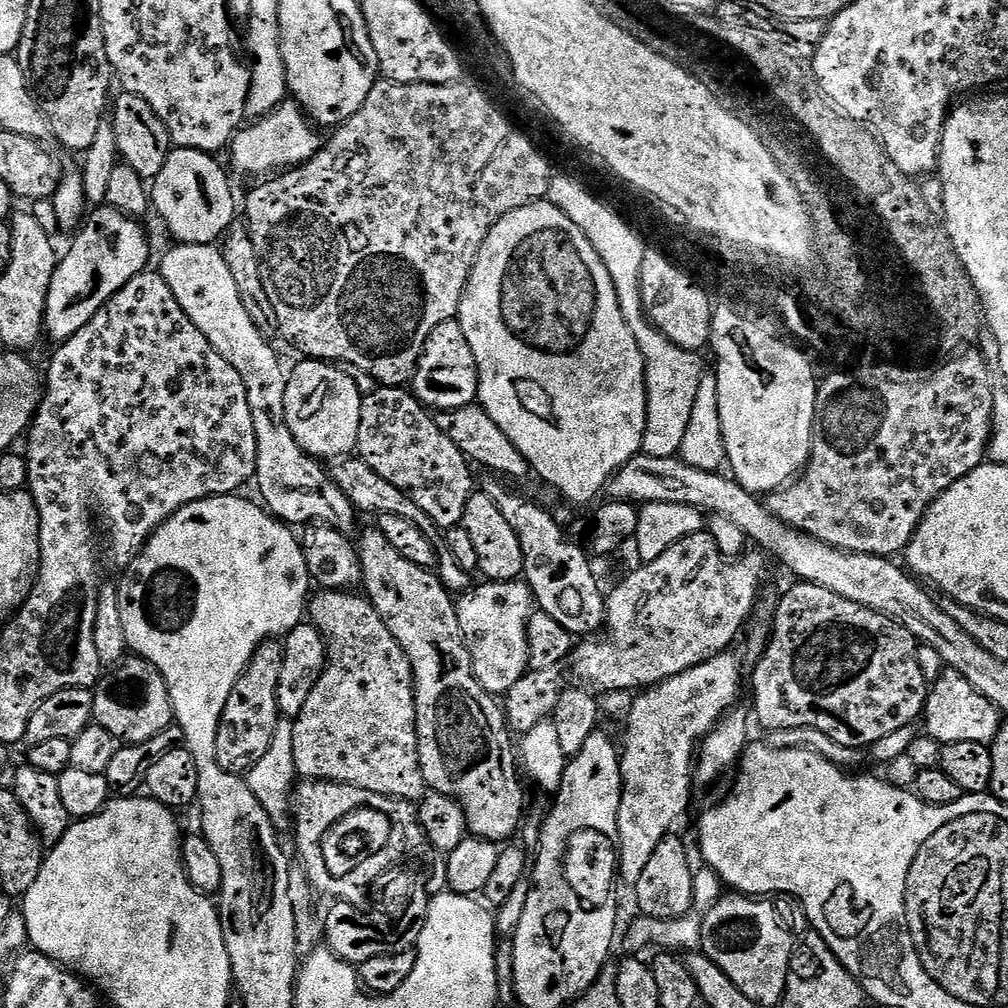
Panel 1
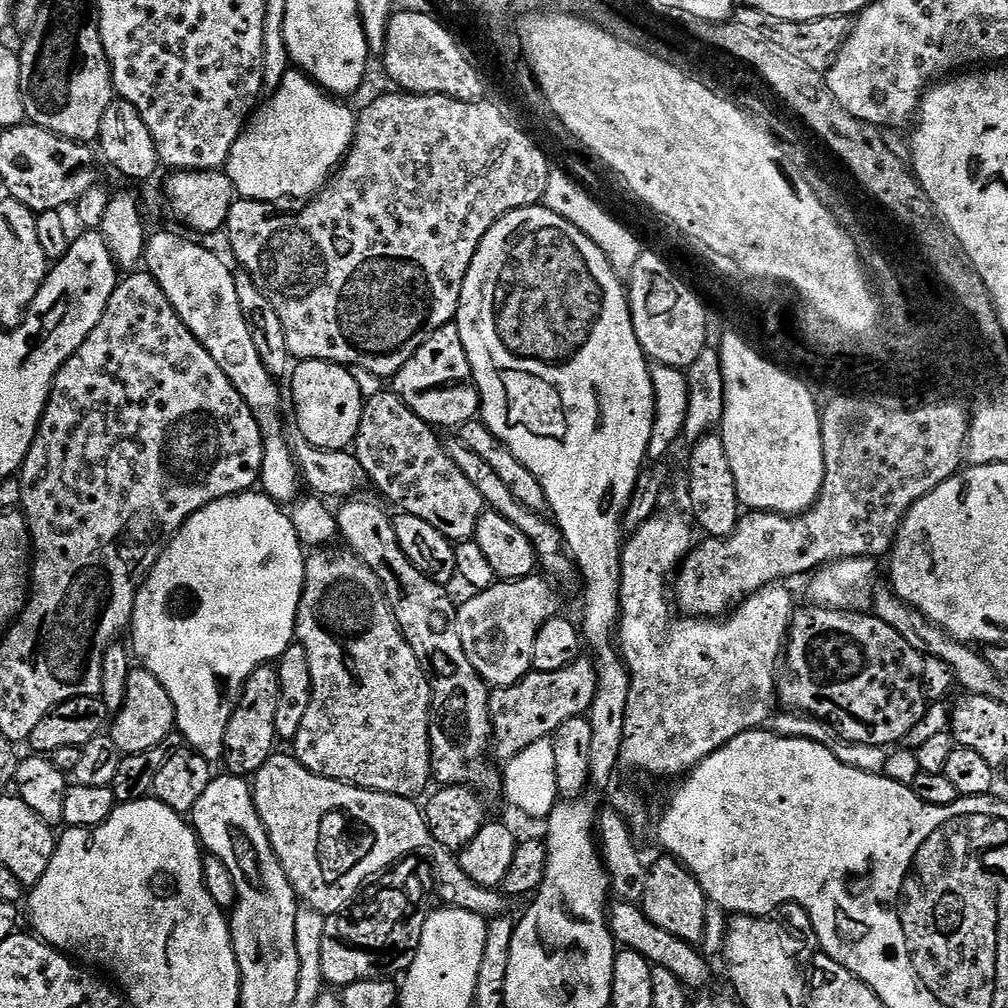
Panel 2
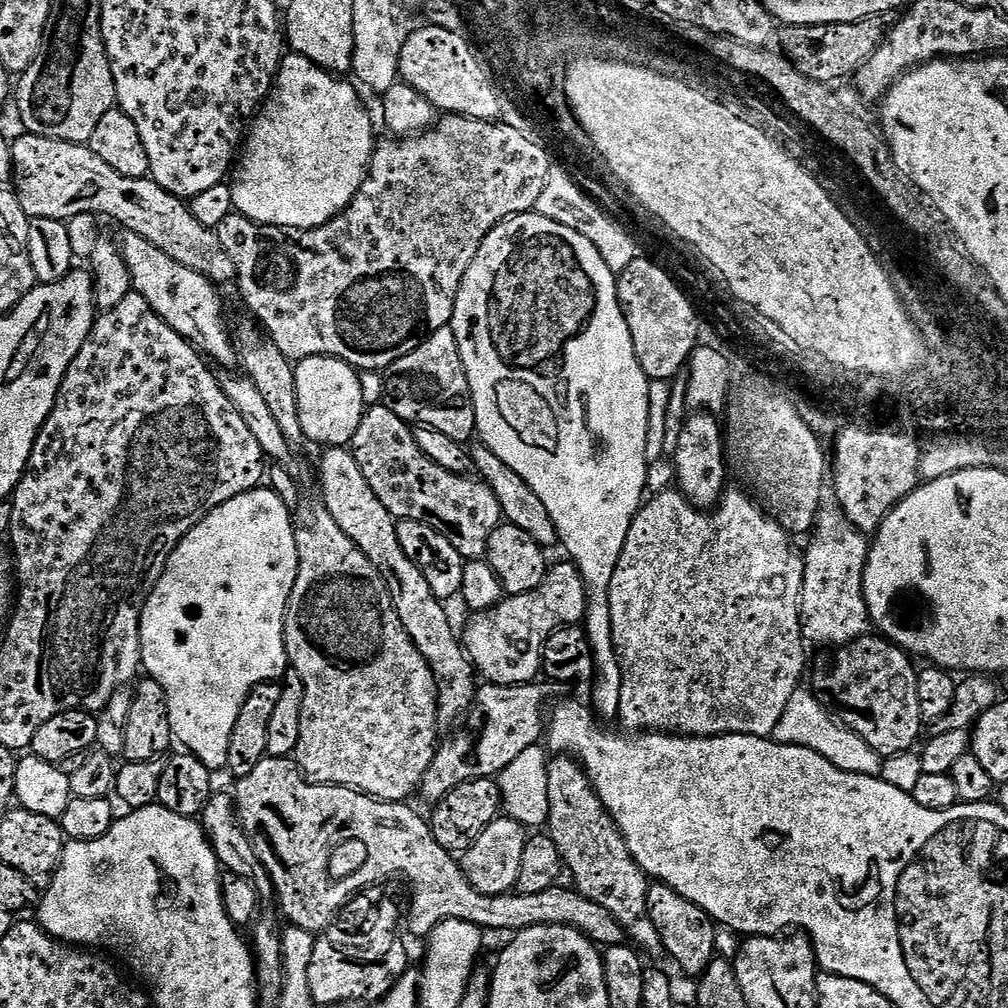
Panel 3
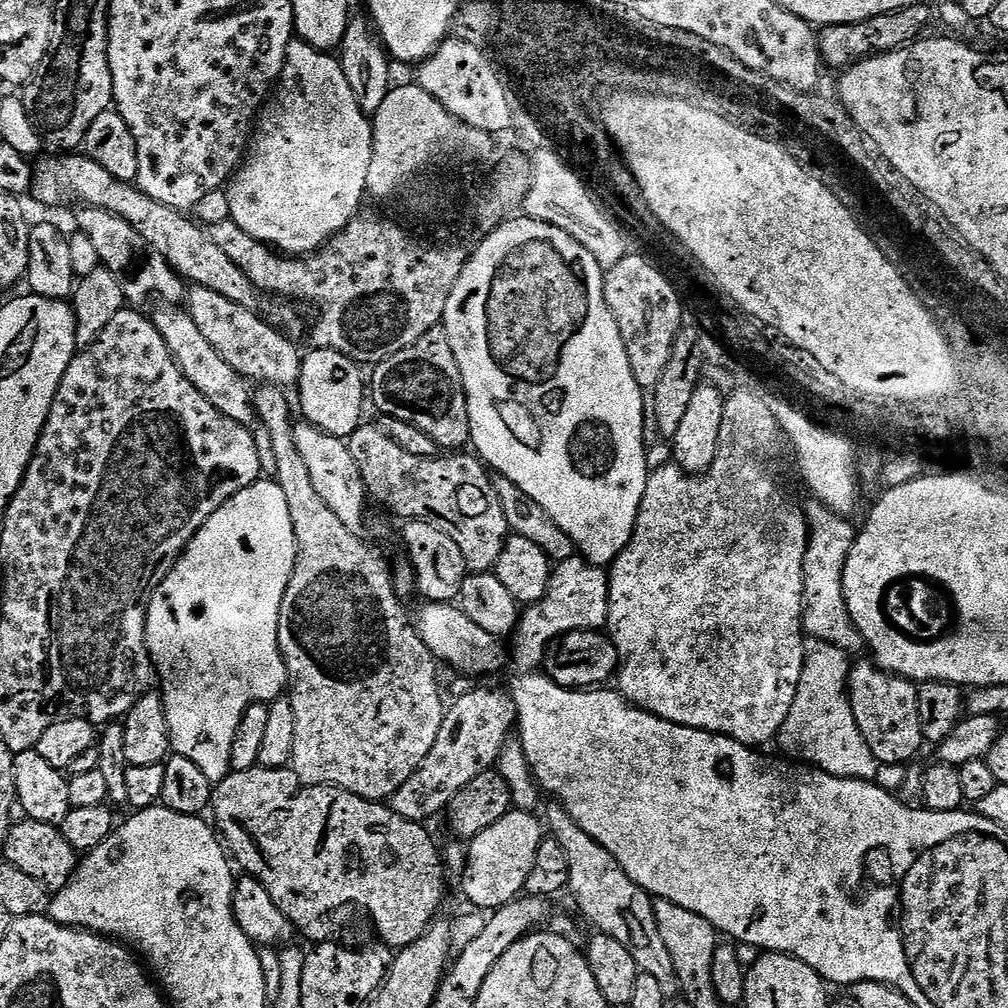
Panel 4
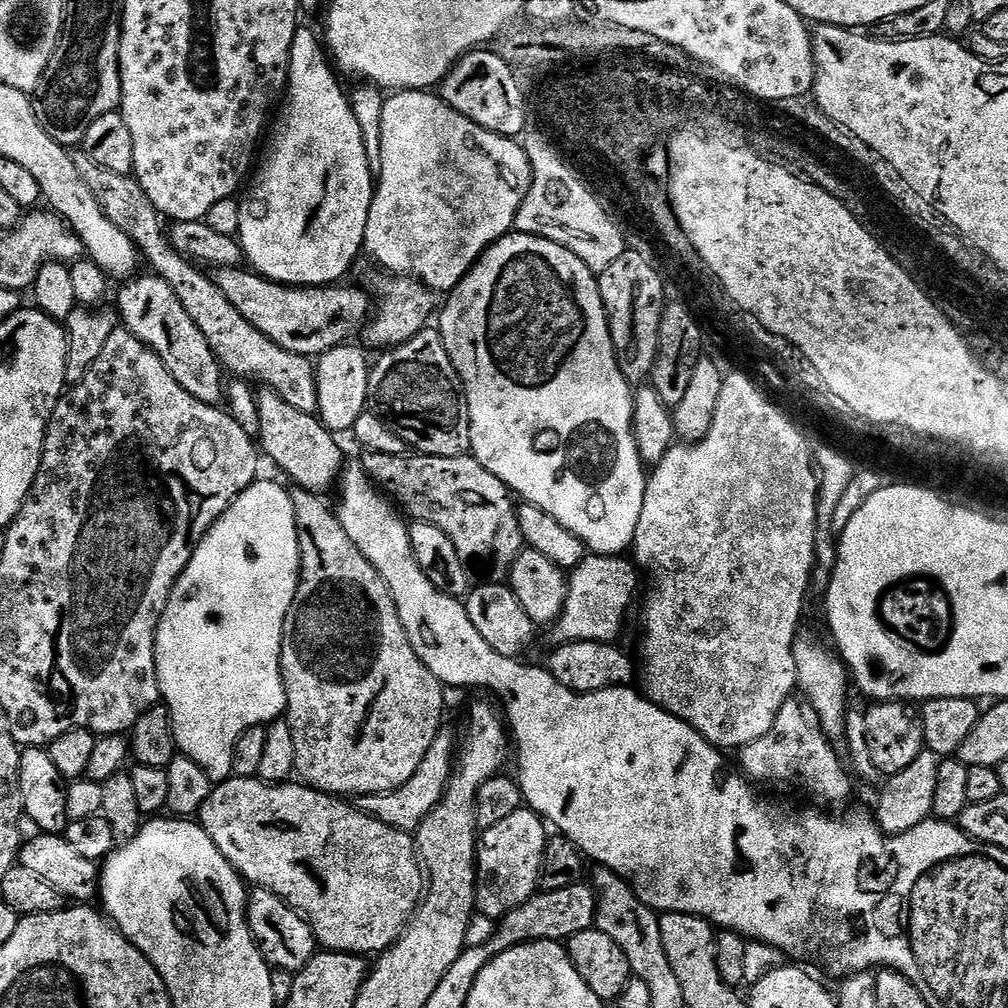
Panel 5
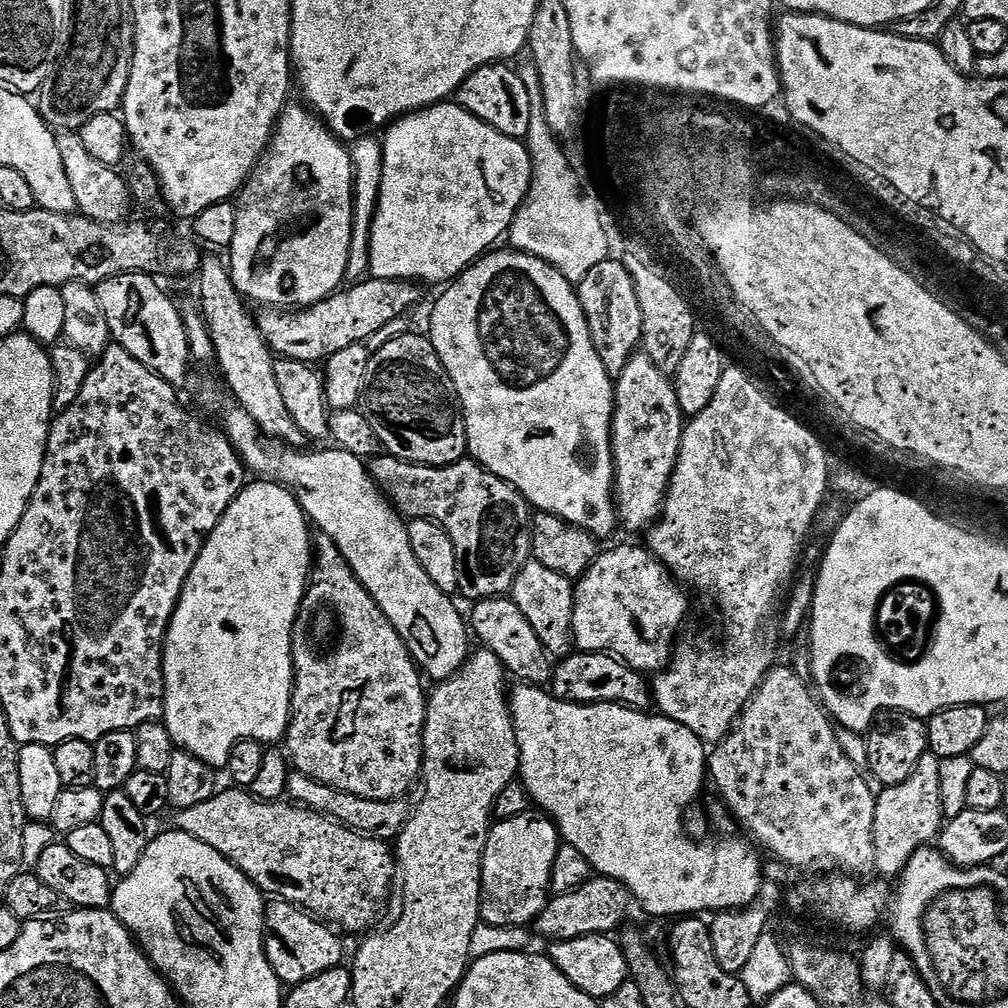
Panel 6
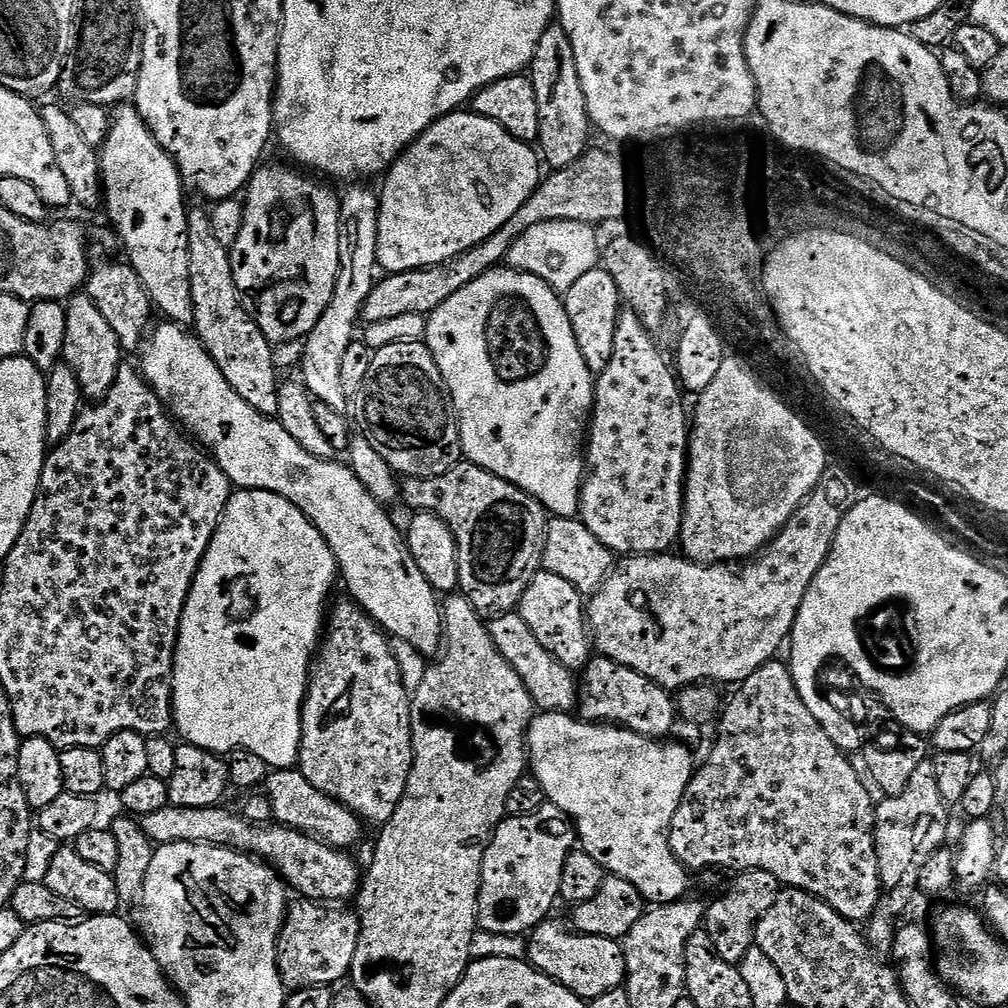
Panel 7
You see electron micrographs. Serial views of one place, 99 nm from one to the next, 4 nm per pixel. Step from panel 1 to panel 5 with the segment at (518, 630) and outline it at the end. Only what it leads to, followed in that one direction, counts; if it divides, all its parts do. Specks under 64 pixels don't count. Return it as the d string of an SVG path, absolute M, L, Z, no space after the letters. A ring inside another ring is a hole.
M585 555L584 561L571 569L568 581L568 597L564 609L555 624L551 625L552 644L559 646L569 640L597 640L603 644L619 641L628 607L636 596L641 573L631 559L619 556Z

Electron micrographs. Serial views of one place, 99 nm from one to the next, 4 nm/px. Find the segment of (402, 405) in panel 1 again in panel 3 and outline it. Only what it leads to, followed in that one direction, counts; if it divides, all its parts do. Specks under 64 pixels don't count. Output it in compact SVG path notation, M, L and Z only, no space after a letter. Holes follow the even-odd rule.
M377 402L373 408L371 405L365 411L350 445L358 470L366 474L370 490L378 494L378 502L382 502L397 521L426 522L434 526L434 530L446 534L446 538L454 542L454 550L458 550L465 561L481 559L487 553L490 534L494 534L502 522L494 490L479 478L442 470L438 462L422 454L422 446L418 446L412 429L413 425L398 418L387 404Z

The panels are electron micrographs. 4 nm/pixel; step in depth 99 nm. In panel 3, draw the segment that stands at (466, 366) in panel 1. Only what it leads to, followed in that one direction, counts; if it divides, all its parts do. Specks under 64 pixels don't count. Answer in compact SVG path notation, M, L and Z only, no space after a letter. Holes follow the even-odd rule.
M452 327L432 332L417 348L410 350L406 358L398 358L398 362L391 364L383 376L383 403L394 410L398 418L407 420L413 426L434 426L434 430L442 430L442 434L447 434L449 438L454 438L454 442L462 445L467 445L476 436L476 415L470 382L462 366Z

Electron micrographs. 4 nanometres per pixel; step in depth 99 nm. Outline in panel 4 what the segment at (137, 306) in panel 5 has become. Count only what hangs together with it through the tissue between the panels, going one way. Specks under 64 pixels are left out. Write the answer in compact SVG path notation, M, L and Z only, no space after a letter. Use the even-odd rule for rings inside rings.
M160 306L156 313L151 313L150 318L154 326L162 334L170 354L176 360L176 365L183 370L186 378L226 418L245 426L252 426L257 423L258 417L253 401L250 399L250 384L244 377L239 376L235 370L220 357L218 350L206 342L202 330L194 326L191 316L180 306Z

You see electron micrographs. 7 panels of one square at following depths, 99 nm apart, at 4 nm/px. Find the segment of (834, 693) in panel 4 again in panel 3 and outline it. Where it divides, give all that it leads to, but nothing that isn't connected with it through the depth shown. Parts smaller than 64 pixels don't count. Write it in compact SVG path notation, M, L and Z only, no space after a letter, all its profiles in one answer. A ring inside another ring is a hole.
M799 688L795 694L791 696L790 702L787 703L782 718L778 720L778 724L775 726L772 738L778 741L779 744L804 745L808 749L822 754L828 761L834 762L843 772L862 773L868 777L881 777L884 758L878 755L860 735L840 724L840 722L833 715L831 717L827 711L829 712L829 709L825 706L825 703L820 700L813 691L810 693L806 691L806 688Z

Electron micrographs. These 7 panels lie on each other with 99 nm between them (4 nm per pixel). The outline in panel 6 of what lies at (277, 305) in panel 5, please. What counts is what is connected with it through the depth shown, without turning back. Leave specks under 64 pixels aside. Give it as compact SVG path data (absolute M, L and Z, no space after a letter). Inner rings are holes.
M365 278L351 287L349 292L337 290L309 308L281 310L276 306L261 307L254 319L262 338L277 357L315 365L338 354L338 350L346 350L346 346L365 343L389 322L405 319L409 315L407 312L420 300L421 285L411 280Z

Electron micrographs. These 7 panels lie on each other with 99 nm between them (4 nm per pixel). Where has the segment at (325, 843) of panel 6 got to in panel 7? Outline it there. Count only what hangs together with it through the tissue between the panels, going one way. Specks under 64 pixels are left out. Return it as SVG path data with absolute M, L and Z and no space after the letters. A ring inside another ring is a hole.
M225 806L214 808L199 808L198 810L186 810L185 808L167 807L158 810L155 814L146 814L139 817L142 830L152 840L153 845L161 844L214 844L235 848L245 854L255 854L259 859L267 862L276 869L277 876L281 877L293 893L301 897L317 902L340 902L336 900L351 901L360 891L362 883L362 868L359 868L351 860L347 851L331 848L322 842L318 842L312 836L303 836L298 830L283 826L257 826L251 824L243 816L232 812Z

